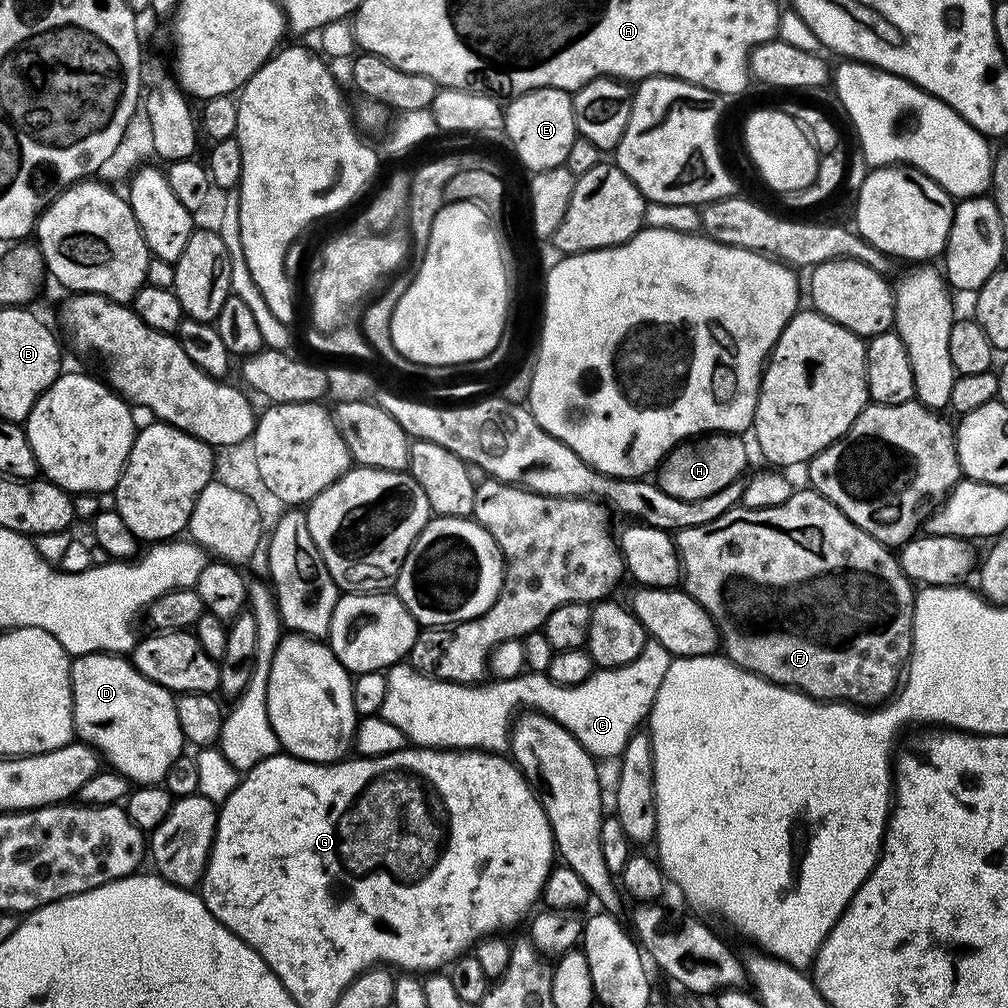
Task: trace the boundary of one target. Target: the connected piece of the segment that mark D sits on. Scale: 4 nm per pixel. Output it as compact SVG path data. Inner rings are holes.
M91 652L85 656L75 657L71 661L71 677L75 735L83 743L95 748L107 763L109 760L112 763L109 764L111 771L120 772L133 785L164 782L172 763L179 758L180 751L186 748L182 726L178 726L176 696L153 680L147 680L134 667L131 659L110 652Z

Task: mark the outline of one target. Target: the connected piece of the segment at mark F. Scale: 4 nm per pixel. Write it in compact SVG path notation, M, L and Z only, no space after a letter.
M815 490L793 491L792 497L773 508L732 508L722 518L697 528L682 528L675 533L676 551L682 565L682 588L712 615L712 621L720 632L722 652L727 659L755 676L763 676L781 688L803 692L813 700L847 702L853 706L879 706L892 699L906 672L908 657L912 655L912 619L914 618L913 581L904 575L899 559L890 553L889 545L878 542L866 530L854 526L834 502Z

